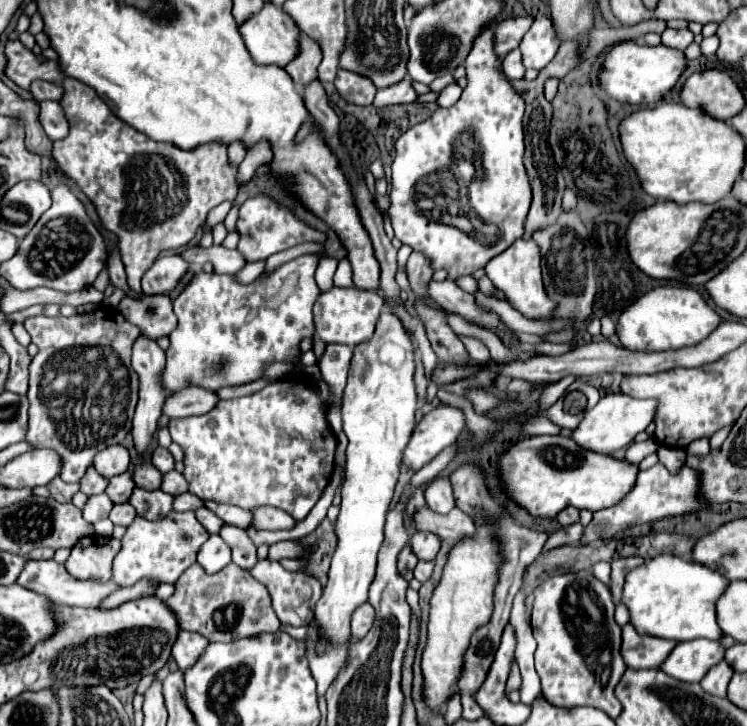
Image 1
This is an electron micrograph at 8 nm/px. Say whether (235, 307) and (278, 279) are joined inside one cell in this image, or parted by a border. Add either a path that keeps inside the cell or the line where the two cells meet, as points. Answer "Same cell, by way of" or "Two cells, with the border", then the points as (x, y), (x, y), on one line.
Same cell, by way of (252, 287)

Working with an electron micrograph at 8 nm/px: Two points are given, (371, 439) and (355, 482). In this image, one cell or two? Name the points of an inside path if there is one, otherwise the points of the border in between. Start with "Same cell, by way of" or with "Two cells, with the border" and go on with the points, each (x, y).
Same cell, by way of (360, 470)

